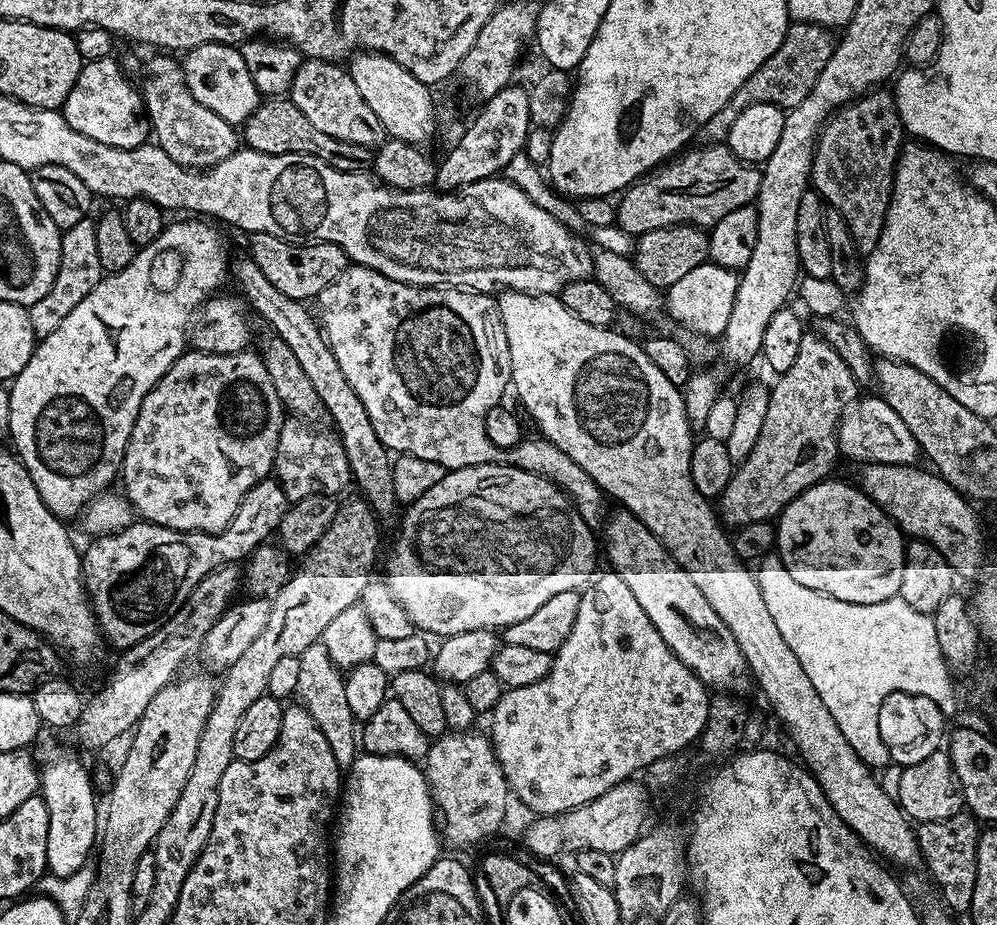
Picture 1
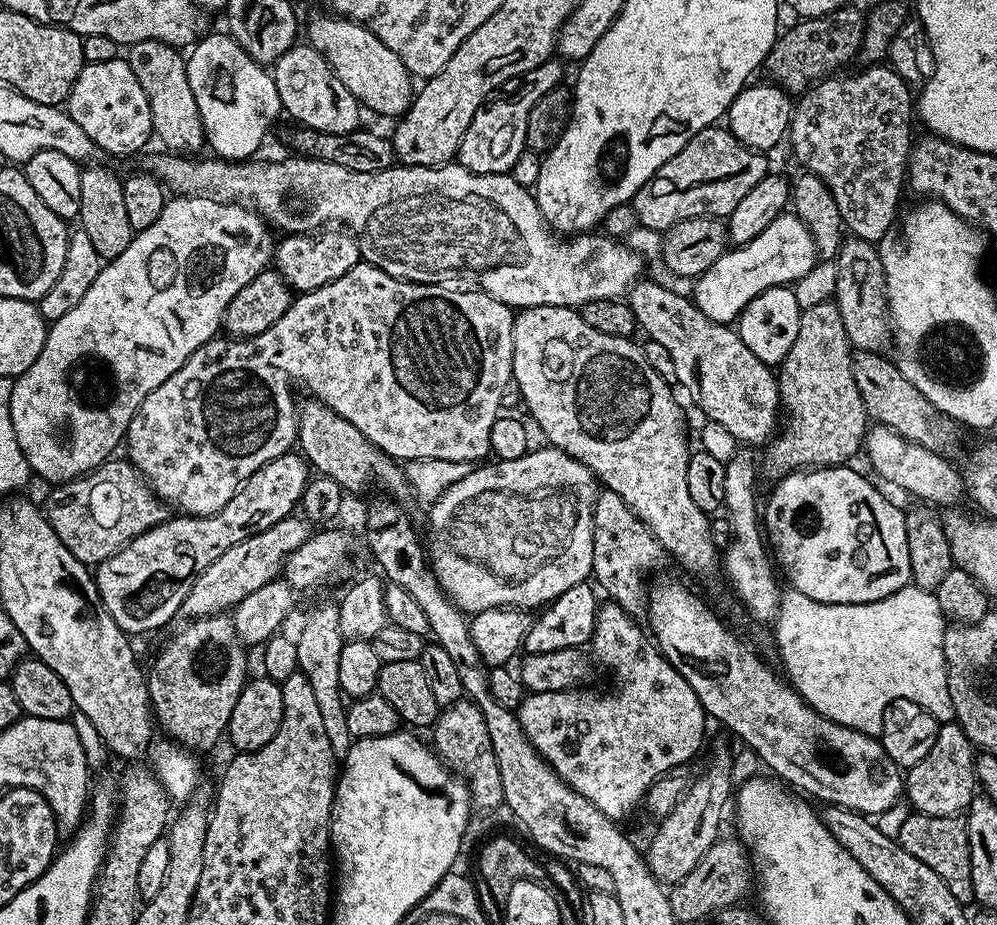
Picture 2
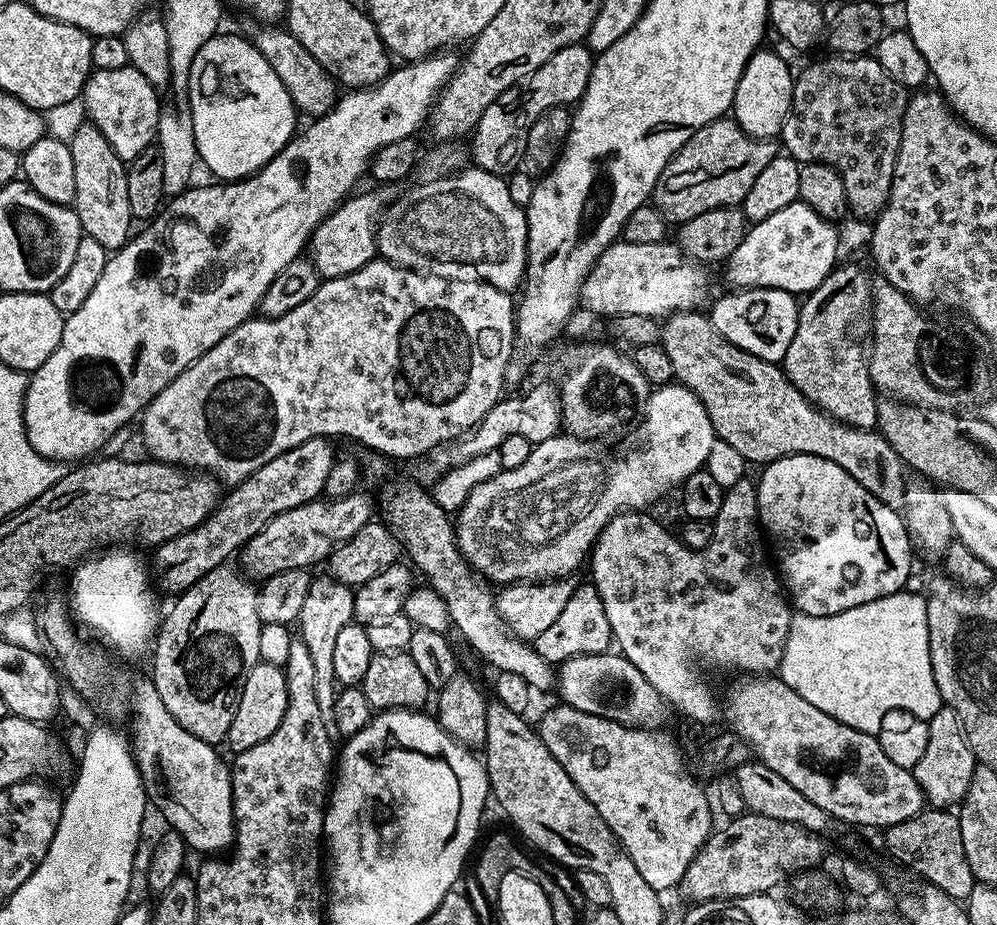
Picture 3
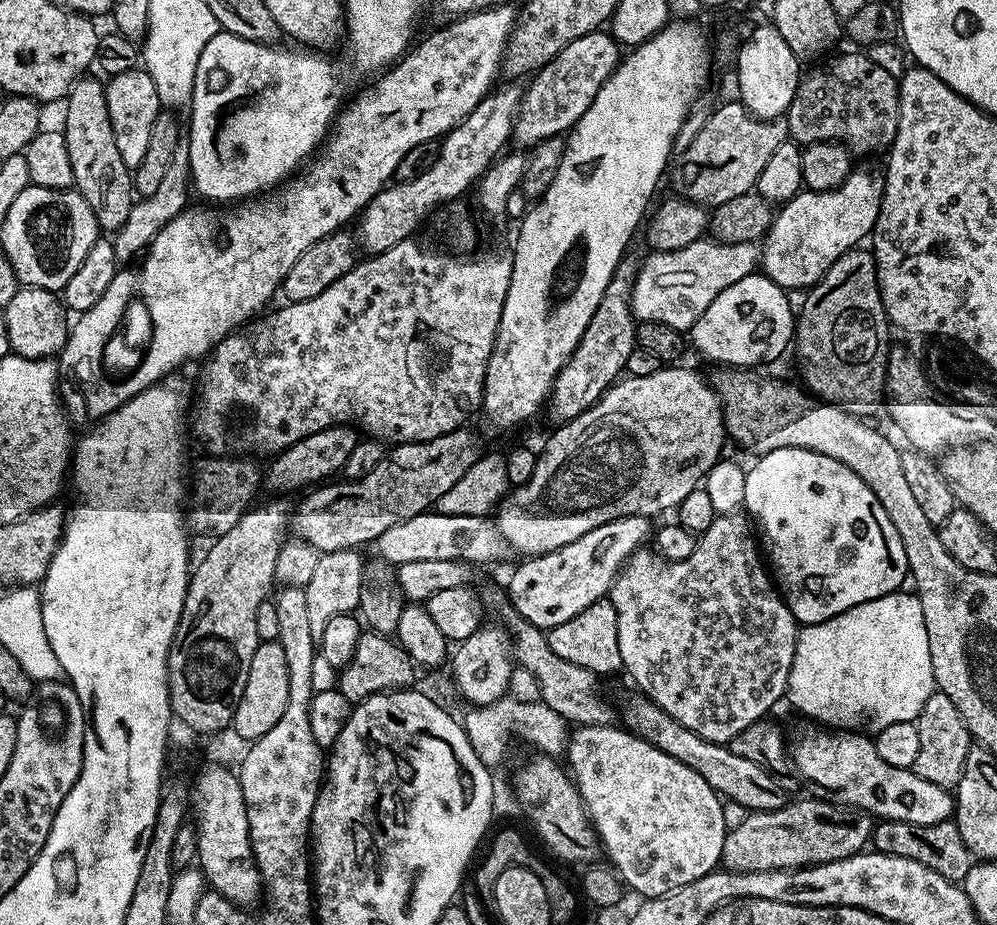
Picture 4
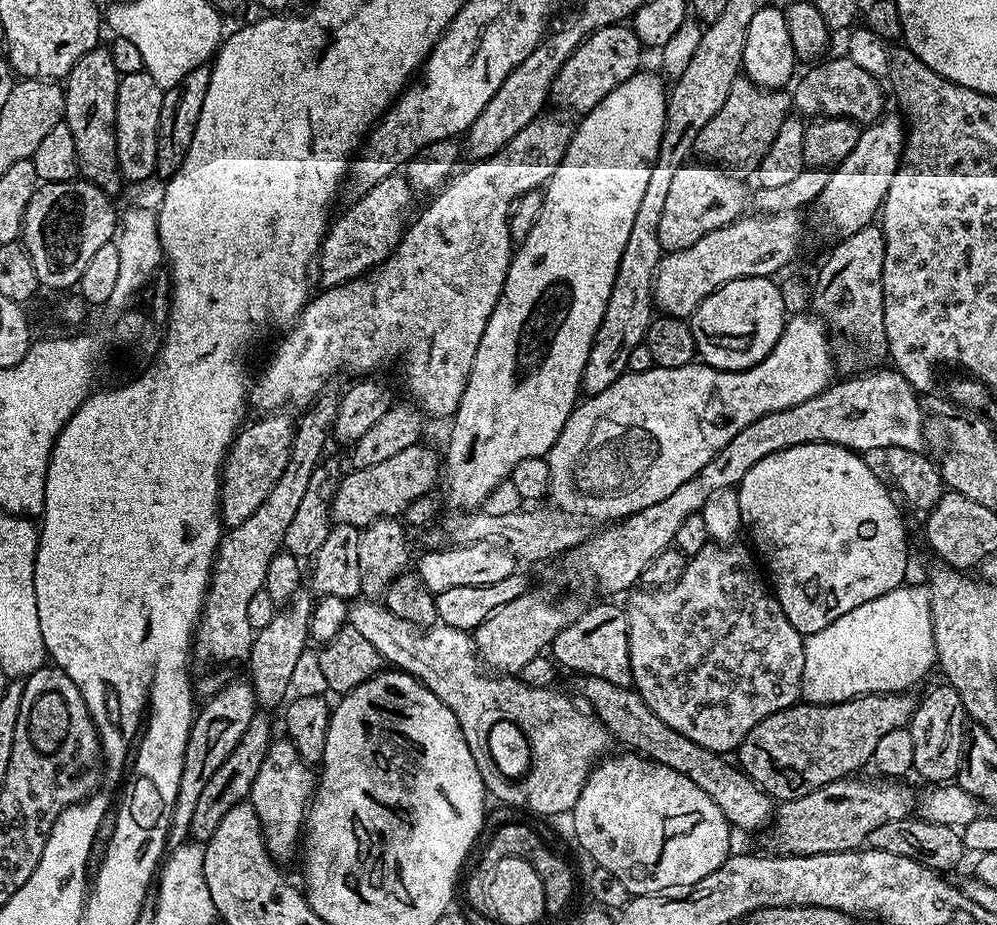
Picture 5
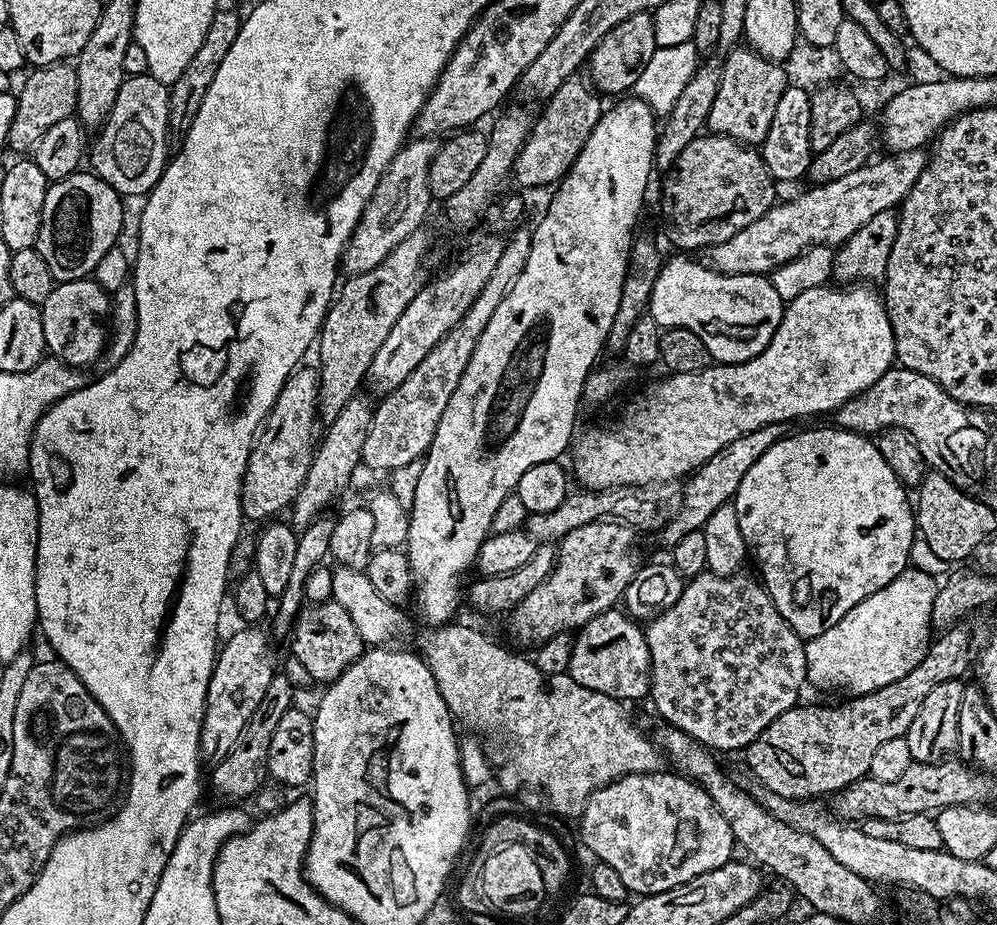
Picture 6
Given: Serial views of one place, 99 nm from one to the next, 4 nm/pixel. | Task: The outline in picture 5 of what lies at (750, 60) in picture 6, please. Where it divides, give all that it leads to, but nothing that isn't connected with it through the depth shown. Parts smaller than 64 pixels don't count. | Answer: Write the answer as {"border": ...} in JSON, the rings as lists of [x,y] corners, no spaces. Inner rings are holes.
{"border":[[[741,74],[736,77],[734,86],[730,86],[722,110],[702,126],[702,134],[696,139],[695,155],[725,170],[755,173],[762,158],[766,158],[766,150],[770,150],[770,142],[774,142],[778,130],[782,130],[782,122],[786,122],[793,108],[791,91],[760,88]]]}

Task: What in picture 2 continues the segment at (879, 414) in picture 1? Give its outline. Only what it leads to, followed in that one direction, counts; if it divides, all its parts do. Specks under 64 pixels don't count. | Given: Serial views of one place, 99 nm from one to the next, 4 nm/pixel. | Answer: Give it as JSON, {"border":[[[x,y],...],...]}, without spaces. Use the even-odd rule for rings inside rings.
{"border":[[[873,423],[869,430],[864,435],[864,444],[862,447],[863,455],[868,455],[868,460],[872,463],[872,468],[885,480],[888,484],[893,484],[896,488],[901,488],[904,492],[909,492],[912,496],[917,496],[917,501],[927,502],[929,505],[932,504],[948,504],[944,506],[956,506],[960,499],[964,500],[966,496],[966,489],[964,486],[964,480],[961,473],[954,465],[948,461],[939,452],[931,452],[926,450],[926,446],[921,444],[915,444],[910,442],[906,438],[899,436],[894,430],[890,430],[884,424]]]}

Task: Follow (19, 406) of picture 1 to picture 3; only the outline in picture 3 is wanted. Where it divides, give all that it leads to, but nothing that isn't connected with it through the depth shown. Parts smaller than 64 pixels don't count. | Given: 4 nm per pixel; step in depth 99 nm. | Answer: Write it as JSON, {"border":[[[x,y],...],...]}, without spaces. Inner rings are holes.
{"border":[[[441,50],[433,52],[431,56],[424,56],[421,60],[401,63],[399,65],[401,68],[393,67],[384,79],[373,84],[371,88],[345,91],[328,113],[315,117],[309,128],[301,127],[296,135],[288,141],[287,146],[260,171],[235,182],[211,182],[212,184],[204,184],[201,188],[196,188],[197,186],[185,188],[177,196],[171,197],[160,211],[141,227],[144,229],[140,233],[137,231],[123,248],[113,251],[106,262],[106,270],[102,270],[102,278],[98,278],[98,282],[94,282],[94,291],[90,294],[90,298],[86,298],[86,302],[82,302],[82,306],[78,310],[67,313],[61,342],[58,343],[57,349],[50,354],[46,362],[42,363],[42,366],[38,366],[35,372],[31,373],[28,389],[24,395],[24,425],[30,446],[34,446],[34,450],[38,450],[38,454],[42,454],[48,460],[57,462],[69,462],[68,460],[84,462],[95,457],[99,453],[96,451],[115,432],[122,431],[132,419],[133,423],[148,407],[148,403],[162,389],[170,386],[170,382],[174,382],[174,378],[178,378],[178,374],[185,372],[206,350],[210,350],[215,344],[222,342],[222,338],[226,338],[226,334],[230,334],[230,330],[234,330],[249,319],[259,309],[260,300],[266,294],[270,282],[274,282],[274,278],[278,278],[278,274],[282,274],[282,270],[286,270],[286,266],[290,266],[290,262],[301,259],[303,252],[300,251],[303,248],[305,251],[306,245],[312,237],[312,231],[331,212],[335,212],[338,205],[348,199],[350,193],[357,187],[355,184],[363,176],[366,176],[369,164],[372,163],[376,152],[388,143],[415,137],[419,133],[419,128],[425,127],[428,113],[432,111],[432,106],[436,103],[436,97],[443,92],[444,87],[458,71],[458,56],[456,60],[456,56],[452,52],[455,51]]]}

